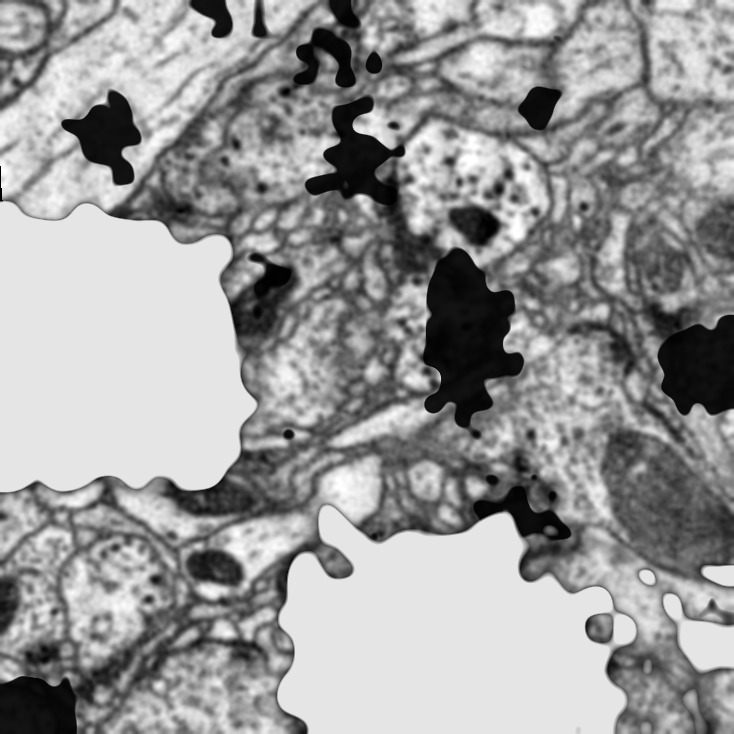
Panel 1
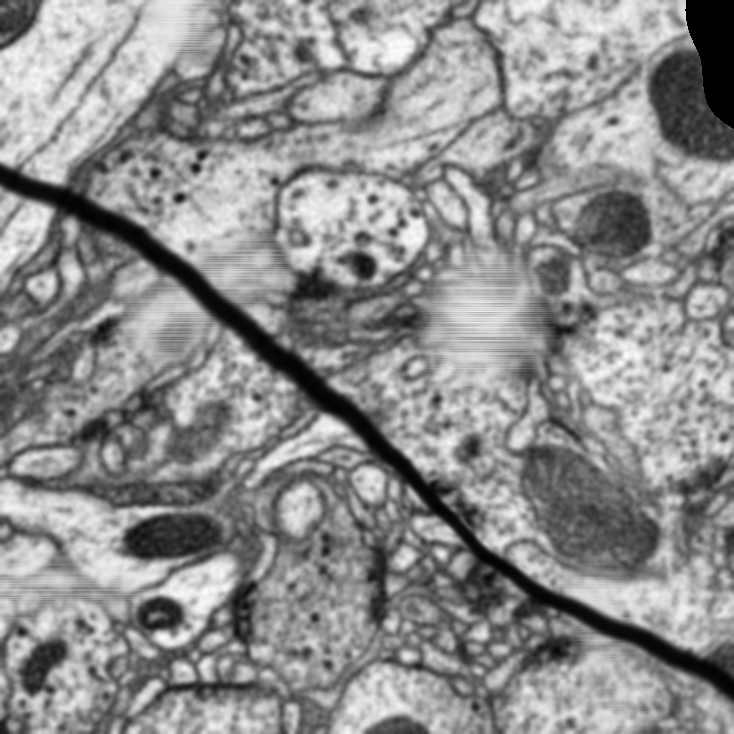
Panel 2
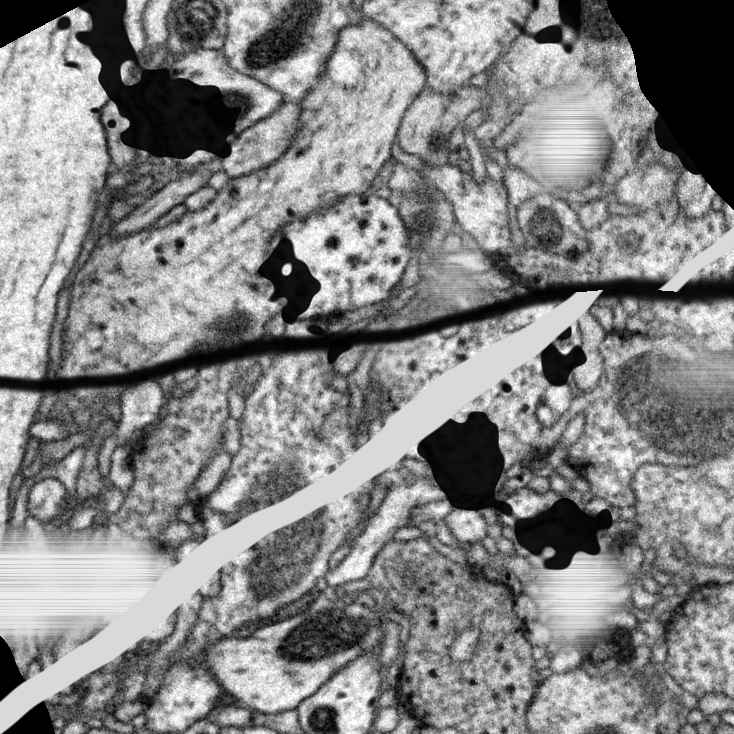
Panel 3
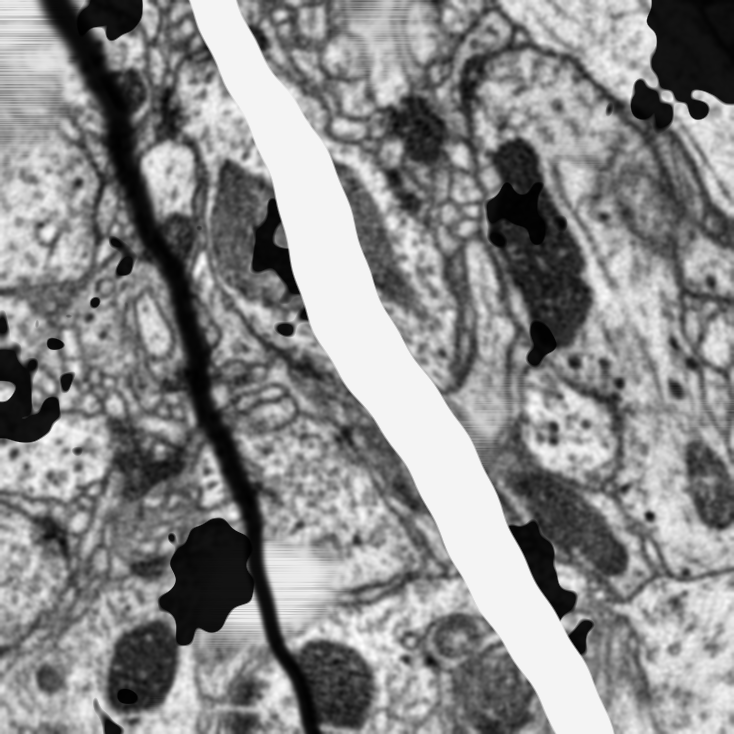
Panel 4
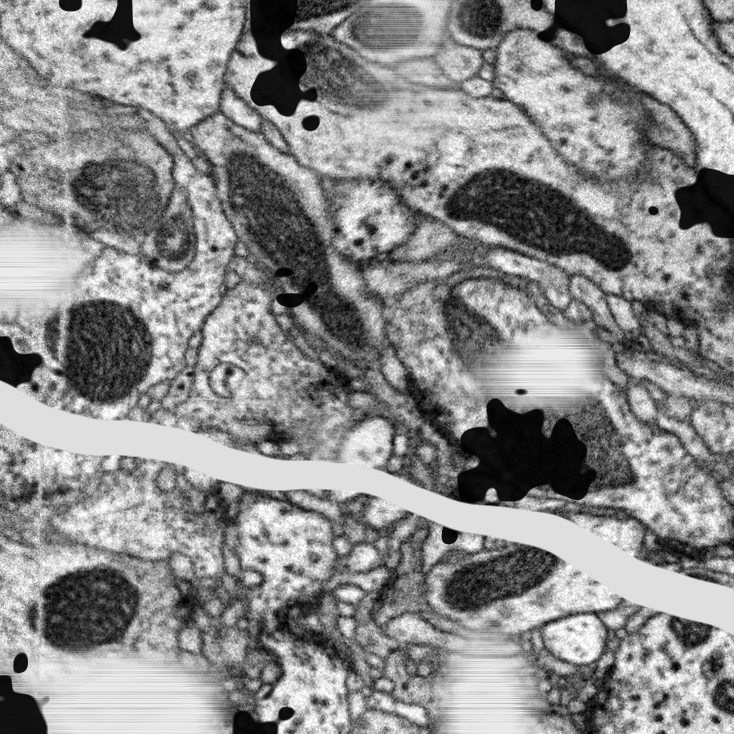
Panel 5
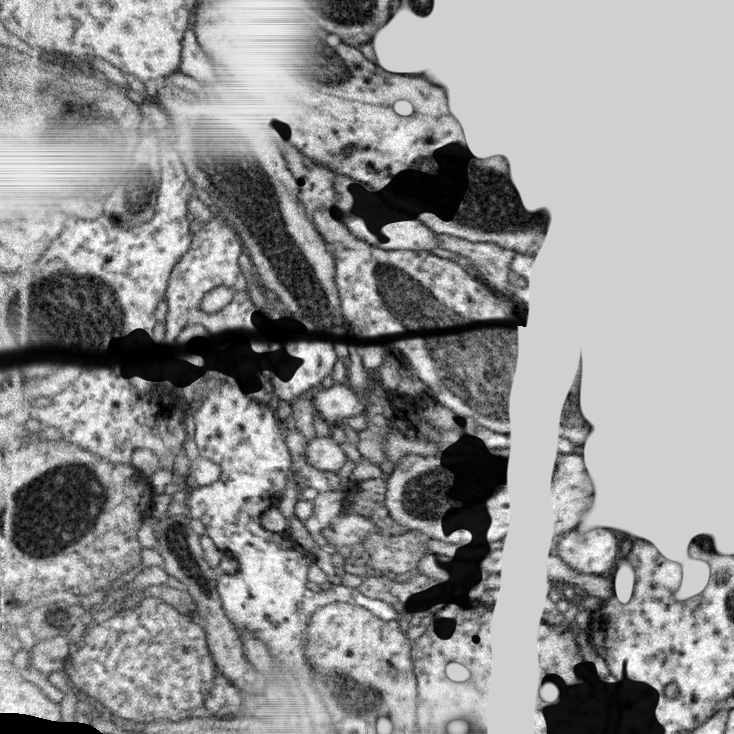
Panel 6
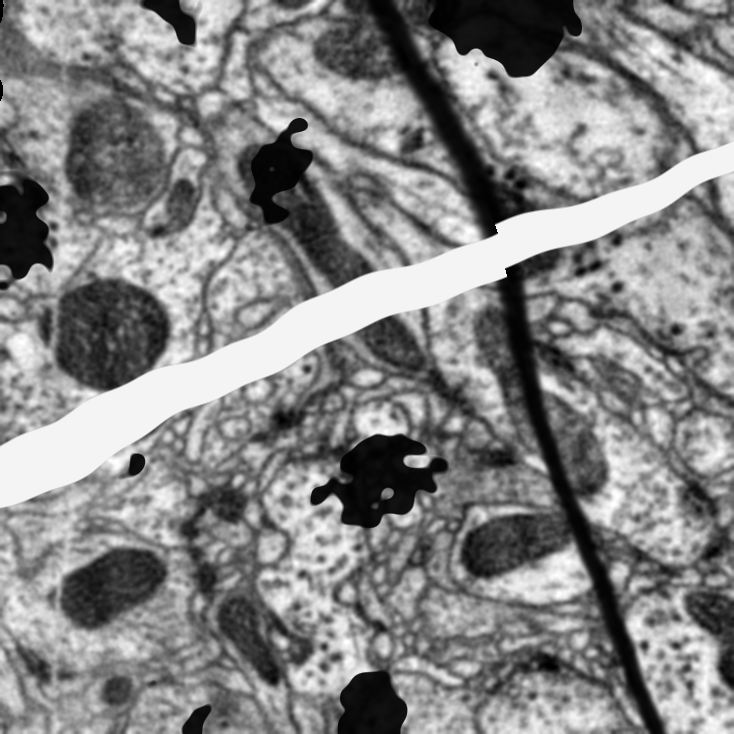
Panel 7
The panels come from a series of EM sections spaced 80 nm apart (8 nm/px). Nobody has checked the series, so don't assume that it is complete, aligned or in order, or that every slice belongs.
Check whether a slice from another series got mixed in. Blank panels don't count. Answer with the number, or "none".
none

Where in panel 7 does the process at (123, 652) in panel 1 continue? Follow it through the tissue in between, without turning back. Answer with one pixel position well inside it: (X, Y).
(706, 668)

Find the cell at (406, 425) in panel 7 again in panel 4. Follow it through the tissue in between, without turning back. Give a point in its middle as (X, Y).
(268, 413)

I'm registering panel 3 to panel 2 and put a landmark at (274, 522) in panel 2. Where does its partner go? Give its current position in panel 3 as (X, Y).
(395, 603)

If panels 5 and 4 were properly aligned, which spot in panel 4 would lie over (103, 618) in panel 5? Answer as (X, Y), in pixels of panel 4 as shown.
(137, 652)

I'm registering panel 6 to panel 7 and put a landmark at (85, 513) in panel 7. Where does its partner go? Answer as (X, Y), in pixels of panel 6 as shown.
(29, 413)

